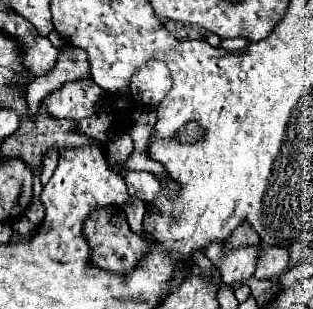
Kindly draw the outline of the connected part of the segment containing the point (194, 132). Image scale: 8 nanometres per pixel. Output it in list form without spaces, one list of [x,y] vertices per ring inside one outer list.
[[[188,122],[188,124],[184,124],[178,132],[176,132],[176,140],[178,142],[200,142],[200,138],[202,138],[202,126],[198,124],[198,122]]]

